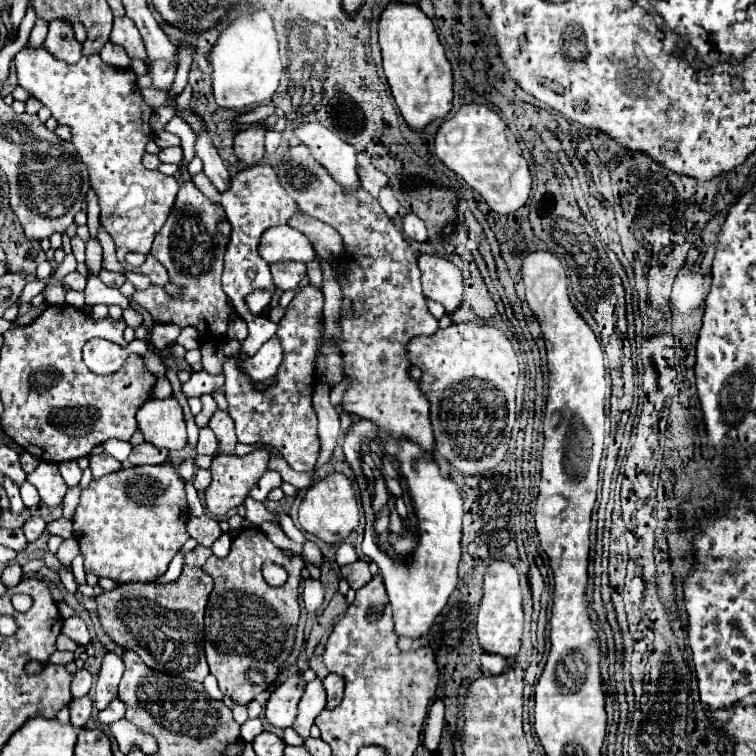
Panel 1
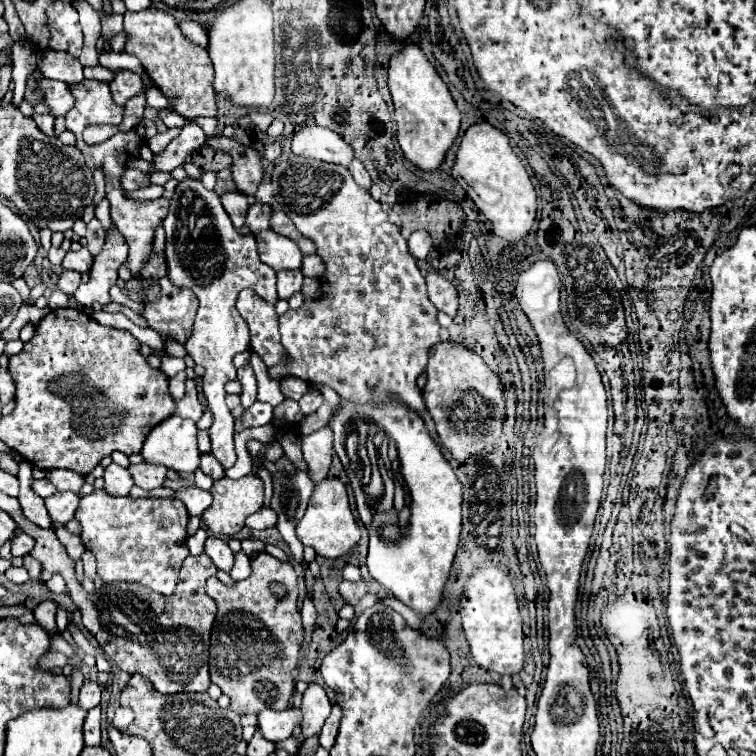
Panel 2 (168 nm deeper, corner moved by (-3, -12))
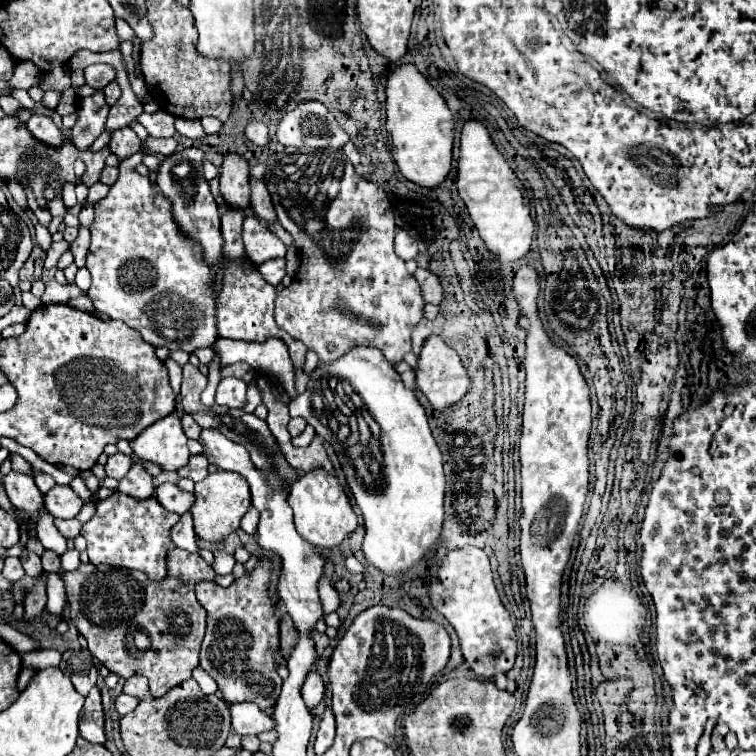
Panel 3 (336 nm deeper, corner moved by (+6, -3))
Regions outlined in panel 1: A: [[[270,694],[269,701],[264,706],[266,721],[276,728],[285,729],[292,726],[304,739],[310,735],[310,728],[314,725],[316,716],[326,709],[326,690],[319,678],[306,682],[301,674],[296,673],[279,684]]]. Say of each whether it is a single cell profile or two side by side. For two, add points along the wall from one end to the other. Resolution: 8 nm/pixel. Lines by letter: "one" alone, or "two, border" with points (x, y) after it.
A: two, border (308, 682), (296, 705), (296, 713), (292, 725)

